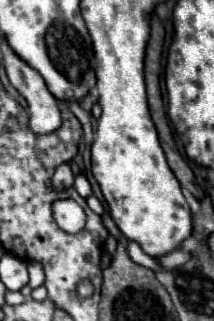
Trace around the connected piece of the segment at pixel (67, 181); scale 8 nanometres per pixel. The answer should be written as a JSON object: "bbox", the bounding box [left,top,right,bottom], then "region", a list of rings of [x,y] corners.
{"bbox":[51,164,75,190],"region":[[[61,164],[55,168],[55,172],[51,176],[51,186],[55,190],[65,190],[65,188],[73,186],[73,180],[75,180],[75,176],[73,176],[69,164]]]}

